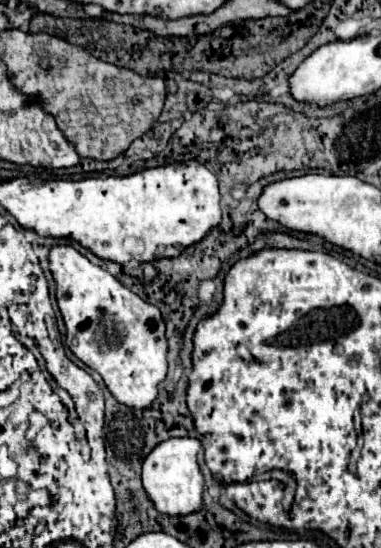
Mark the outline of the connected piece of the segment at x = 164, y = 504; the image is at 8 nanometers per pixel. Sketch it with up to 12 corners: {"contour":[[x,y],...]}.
{"contour":[[168,438],[142,462],[160,514],[202,508],[196,438]]}

